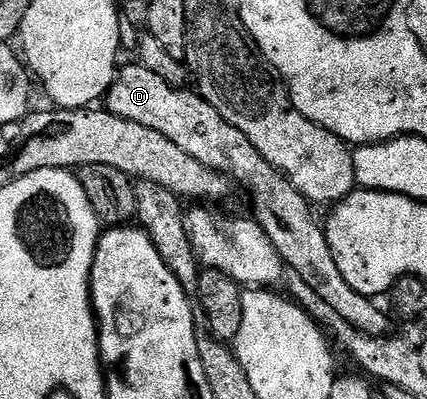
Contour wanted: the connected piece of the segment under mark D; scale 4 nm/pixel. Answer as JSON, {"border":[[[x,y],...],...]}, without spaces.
{"border":[[[134,63],[134,65],[127,66],[126,69],[124,66],[113,78],[107,94],[107,108],[117,117],[135,123],[143,123],[143,127],[151,127],[151,131],[159,131],[163,135],[167,135],[167,139],[171,139],[171,143],[175,143],[175,147],[179,147],[179,151],[187,151],[187,155],[199,159],[199,163],[203,163],[203,167],[211,167],[211,171],[219,171],[224,177],[229,178],[230,182],[237,184],[238,181],[245,188],[246,195],[253,200],[252,220],[257,221],[259,227],[263,227],[267,239],[271,239],[271,243],[275,243],[275,251],[279,251],[279,255],[285,260],[285,268],[297,273],[299,279],[303,279],[303,283],[307,283],[307,287],[311,287],[311,291],[315,291],[315,295],[319,295],[319,299],[323,299],[323,303],[327,303],[327,307],[331,307],[331,311],[335,311],[347,323],[351,323],[351,327],[372,337],[386,336],[390,332],[390,314],[388,312],[385,314],[377,306],[376,300],[364,297],[351,287],[351,283],[347,283],[347,279],[343,279],[339,267],[335,267],[335,255],[331,255],[331,247],[327,243],[327,235],[322,222],[320,220],[317,222],[313,218],[314,206],[310,201],[279,170],[271,167],[271,163],[267,163],[267,159],[263,159],[263,155],[259,155],[259,151],[255,151],[251,139],[247,139],[247,135],[243,135],[243,131],[239,131],[239,127],[231,127],[231,123],[227,123],[227,119],[223,119],[223,115],[219,115],[219,111],[215,111],[215,107],[211,107],[211,103],[202,99],[200,93],[196,91],[188,93],[187,90],[188,88],[185,87],[174,87],[163,83],[163,79],[159,79],[159,75],[147,71],[145,65]]]}

